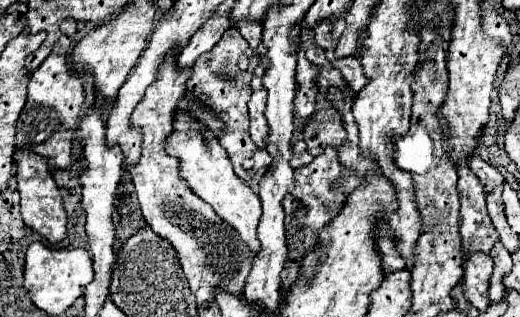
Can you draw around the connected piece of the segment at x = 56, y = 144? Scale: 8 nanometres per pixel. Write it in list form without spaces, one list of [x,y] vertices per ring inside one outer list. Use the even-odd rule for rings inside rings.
[[[65,19],[61,23],[61,39],[55,43],[51,55],[41,63],[37,71],[31,73],[29,79],[29,99],[17,119],[17,149],[29,149],[43,155],[51,167],[67,169],[73,163],[71,149],[73,149],[73,135],[79,123],[79,111],[85,103],[83,93],[83,79],[75,77],[73,69],[69,73],[67,67],[67,49],[73,45],[73,37],[77,33],[75,21]]]

